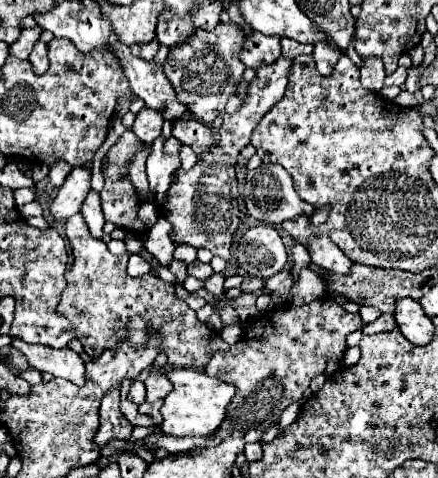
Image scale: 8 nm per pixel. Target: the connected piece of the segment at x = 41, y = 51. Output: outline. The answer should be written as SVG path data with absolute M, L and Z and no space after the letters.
M37 41L31 55L29 55L29 61L33 65L33 71L37 75L43 75L47 69L49 69L49 57L47 57L47 43L43 41Z

